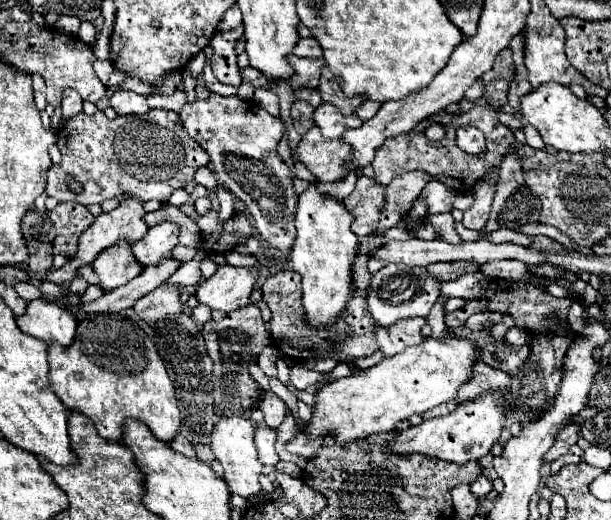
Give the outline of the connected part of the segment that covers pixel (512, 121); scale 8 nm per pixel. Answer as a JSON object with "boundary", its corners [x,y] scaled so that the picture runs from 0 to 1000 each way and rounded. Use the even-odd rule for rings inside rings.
{"boundary":[[[823,213],[813,215],[817,233],[836,250],[856,250],[856,237],[843,227],[840,221]]]}

